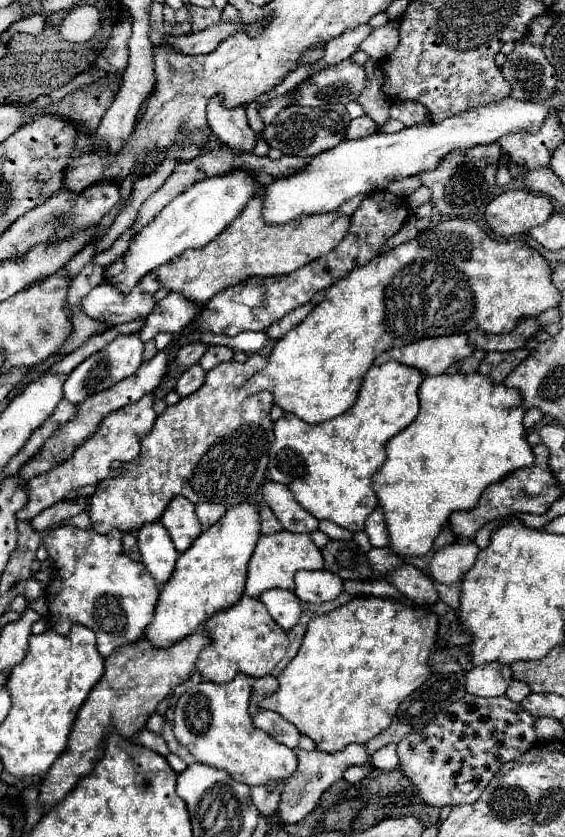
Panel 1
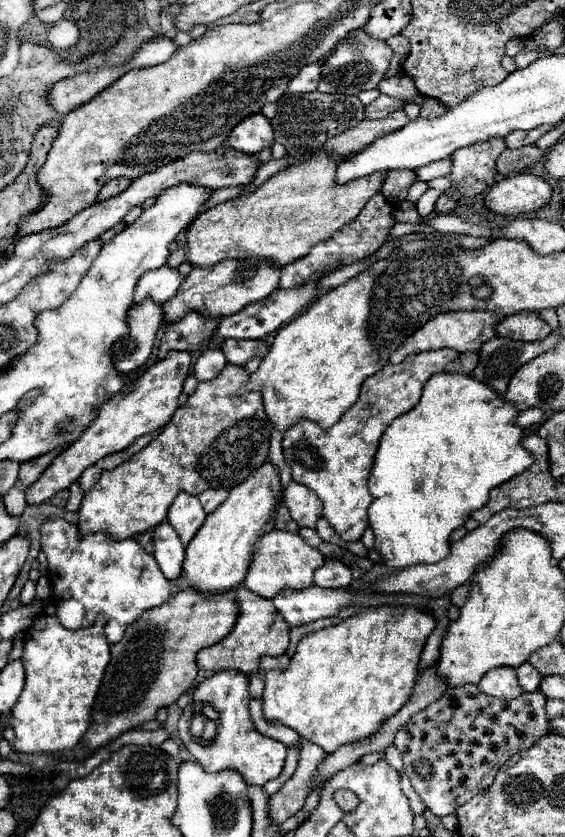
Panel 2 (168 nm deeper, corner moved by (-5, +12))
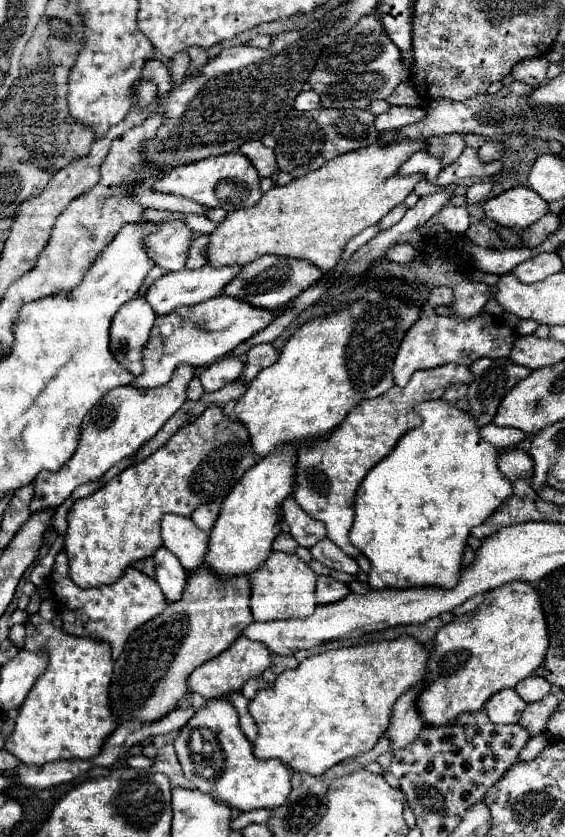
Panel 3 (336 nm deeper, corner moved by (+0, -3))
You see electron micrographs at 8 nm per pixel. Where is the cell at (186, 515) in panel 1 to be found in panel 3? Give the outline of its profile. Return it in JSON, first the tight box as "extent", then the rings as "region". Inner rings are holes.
{"extent":[161,513,209,571],"region":[[[167,513],[161,523],[161,537],[163,547],[167,547],[187,571],[201,565],[209,535],[201,531],[189,517]]]}

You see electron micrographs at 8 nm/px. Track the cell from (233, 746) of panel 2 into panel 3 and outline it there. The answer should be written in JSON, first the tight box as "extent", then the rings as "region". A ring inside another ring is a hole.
{"extent":[175,699,291,811],"region":[[[209,699],[203,707],[195,709],[195,715],[189,719],[189,723],[179,731],[175,739],[175,753],[179,757],[179,763],[183,767],[185,777],[203,793],[209,793],[217,801],[225,801],[231,807],[237,807],[241,811],[253,811],[253,809],[275,809],[281,803],[285,803],[289,791],[291,791],[291,775],[289,767],[277,759],[257,759],[253,755],[253,745],[247,741],[239,727],[239,715],[229,699]]]}

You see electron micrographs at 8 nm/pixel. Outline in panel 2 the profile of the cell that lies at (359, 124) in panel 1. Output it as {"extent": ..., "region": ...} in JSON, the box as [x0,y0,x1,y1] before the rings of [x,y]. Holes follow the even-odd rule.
{"extent":[366,94,406,120],"region":[[[380,94],[380,98],[376,98],[372,104],[366,106],[366,118],[370,118],[370,120],[386,118],[386,116],[392,114],[394,110],[402,110],[404,104],[406,104],[404,100],[398,100],[398,98],[392,98],[392,96]]]}

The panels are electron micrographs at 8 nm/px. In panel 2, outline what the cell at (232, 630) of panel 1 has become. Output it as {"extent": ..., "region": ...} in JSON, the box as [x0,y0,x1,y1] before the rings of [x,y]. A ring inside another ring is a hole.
{"extent":[196,588,290,674],"region":[[[238,588],[236,596],[238,596],[238,604],[240,604],[240,616],[238,616],[238,622],[232,628],[232,632],[222,642],[212,644],[198,652],[196,664],[204,670],[212,670],[212,672],[240,670],[244,674],[252,674],[258,670],[260,656],[266,656],[266,654],[278,656],[278,654],[284,654],[288,648],[290,628],[284,622],[284,618],[276,612],[272,600],[266,600],[254,592],[246,592],[246,588]]]}

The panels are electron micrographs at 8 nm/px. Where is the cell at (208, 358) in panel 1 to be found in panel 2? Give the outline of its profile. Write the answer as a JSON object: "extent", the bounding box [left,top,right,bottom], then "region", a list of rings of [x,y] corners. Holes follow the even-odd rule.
{"extent":[222,340,268,366],"region":[[[226,340],[222,344],[226,360],[234,366],[244,366],[250,358],[264,358],[268,354],[266,340]]]}

